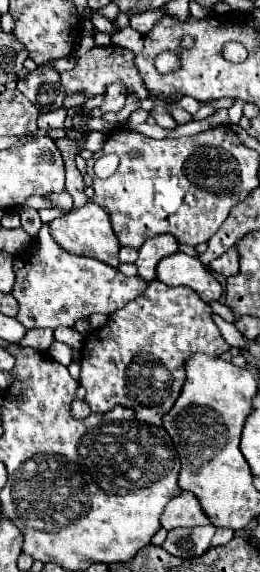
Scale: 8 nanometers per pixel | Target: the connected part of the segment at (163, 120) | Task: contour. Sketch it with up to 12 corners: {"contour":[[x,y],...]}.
{"contour":[[154,99],[152,115],[164,129],[176,129],[178,123],[168,115],[166,103]]}

